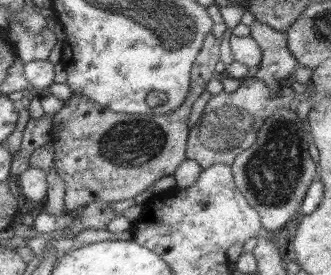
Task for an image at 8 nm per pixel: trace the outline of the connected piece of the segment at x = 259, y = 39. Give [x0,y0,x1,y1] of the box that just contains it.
[249,20,298,95]

